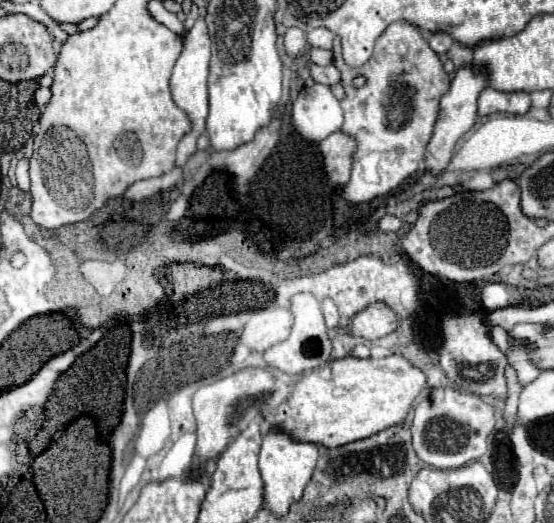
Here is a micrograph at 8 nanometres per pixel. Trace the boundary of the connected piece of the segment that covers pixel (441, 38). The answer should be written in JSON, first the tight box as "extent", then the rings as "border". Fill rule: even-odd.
{"extent":[430,33,454,55],"border":[[[434,33],[432,39],[430,39],[430,47],[432,47],[432,51],[436,51],[438,55],[440,55],[440,53],[446,53],[452,45],[454,45],[454,39],[452,39],[450,35],[446,35],[446,33]]]}

